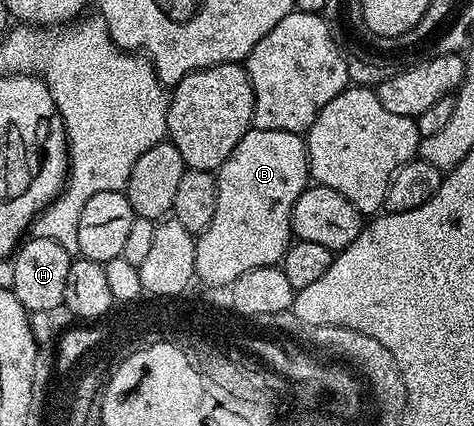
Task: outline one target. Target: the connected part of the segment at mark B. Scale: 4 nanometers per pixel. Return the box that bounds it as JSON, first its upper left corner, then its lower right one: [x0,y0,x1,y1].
[196,127,309,287]

